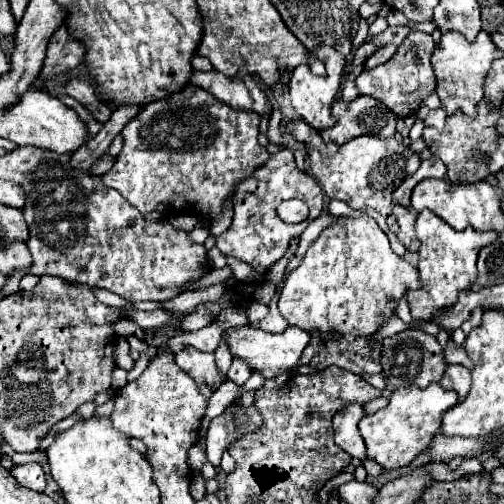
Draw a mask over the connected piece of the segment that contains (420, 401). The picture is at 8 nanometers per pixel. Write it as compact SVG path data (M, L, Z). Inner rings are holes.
M438 383L420 389L416 385L400 387L392 391L392 397L384 409L378 409L374 415L362 417L358 423L360 435L364 437L368 457L372 457L384 469L396 469L408 465L416 455L420 455L428 445L434 433L440 429L440 415L458 403L458 395L442 389Z

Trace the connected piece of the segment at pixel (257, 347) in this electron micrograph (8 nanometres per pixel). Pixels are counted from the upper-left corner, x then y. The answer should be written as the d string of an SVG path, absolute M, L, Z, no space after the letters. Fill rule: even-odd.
M240 327L240 329L226 329L226 341L232 349L232 355L248 359L254 371L262 371L266 379L278 375L280 371L294 371L298 369L298 359L304 351L304 347L310 341L310 333L304 329L288 327L284 333L268 333L262 329L252 329L252 327Z

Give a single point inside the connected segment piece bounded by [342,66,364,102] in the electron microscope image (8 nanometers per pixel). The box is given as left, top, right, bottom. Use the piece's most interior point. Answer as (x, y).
(349, 91)

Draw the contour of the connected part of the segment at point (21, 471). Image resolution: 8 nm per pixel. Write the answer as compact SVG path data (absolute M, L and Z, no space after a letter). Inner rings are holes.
M38 463L14 465L12 467L12 475L26 489L32 489L32 491L42 493L44 487L46 487L46 477L44 477L44 471L42 471L42 467Z

